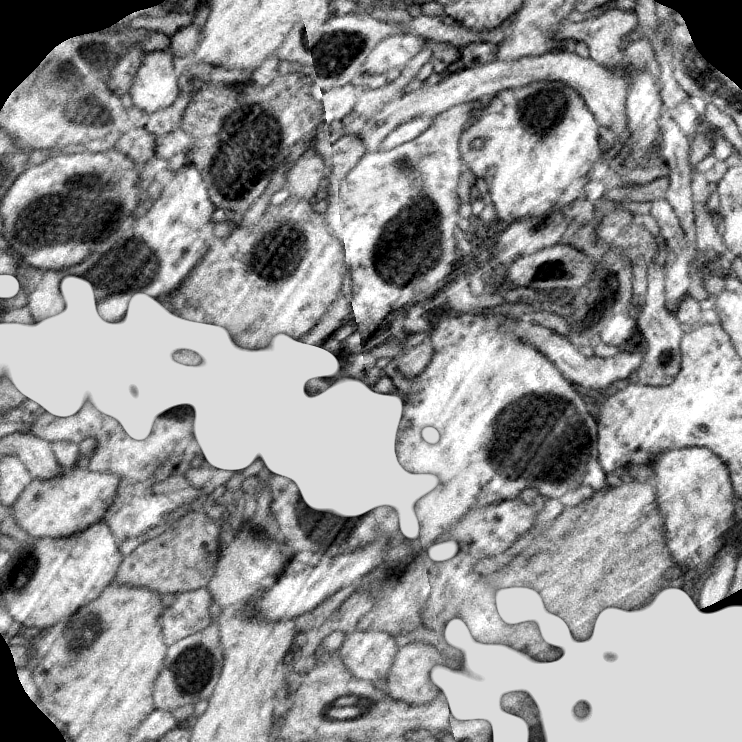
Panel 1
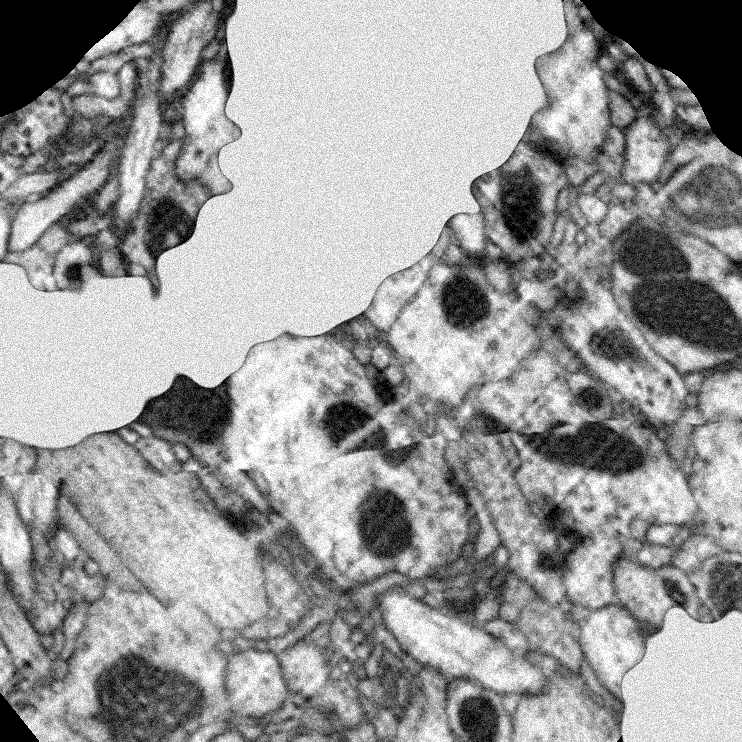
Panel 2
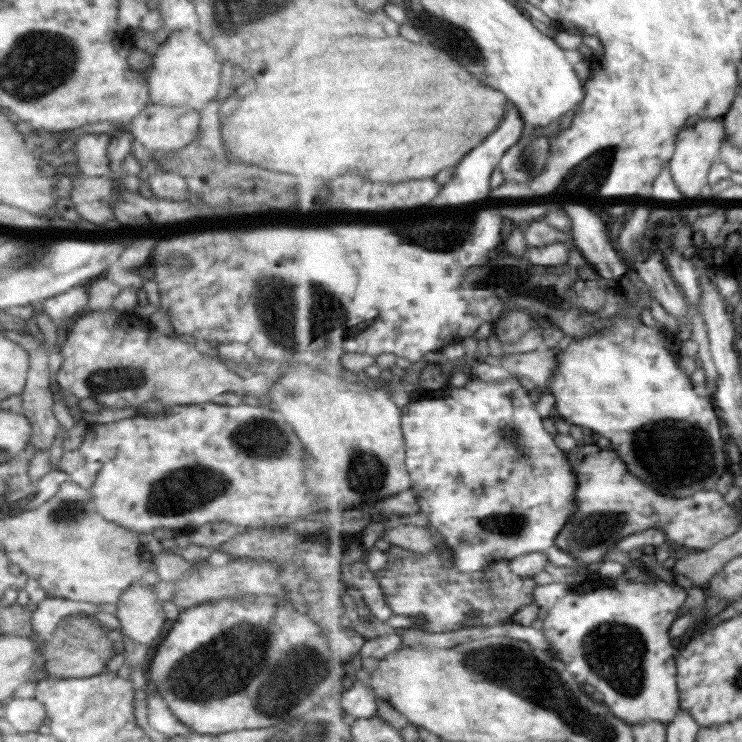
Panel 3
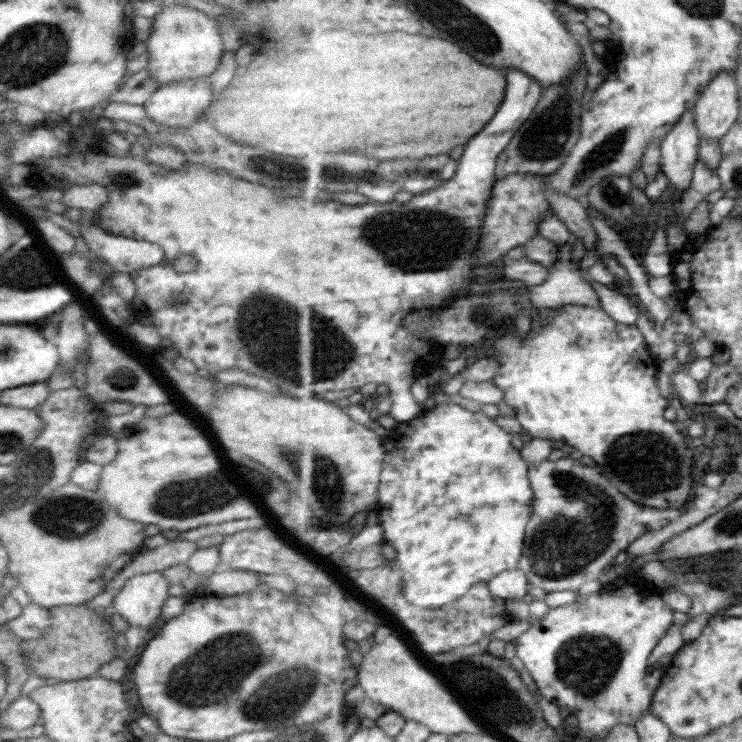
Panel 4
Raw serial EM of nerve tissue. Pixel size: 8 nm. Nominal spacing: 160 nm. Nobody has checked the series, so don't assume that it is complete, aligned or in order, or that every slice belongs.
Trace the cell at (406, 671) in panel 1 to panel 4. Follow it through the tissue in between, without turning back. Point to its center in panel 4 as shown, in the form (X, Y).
(184, 45)

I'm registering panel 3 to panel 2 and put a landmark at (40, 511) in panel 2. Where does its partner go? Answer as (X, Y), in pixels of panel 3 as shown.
(462, 26)

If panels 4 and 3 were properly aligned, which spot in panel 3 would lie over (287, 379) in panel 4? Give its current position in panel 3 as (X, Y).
(285, 351)

